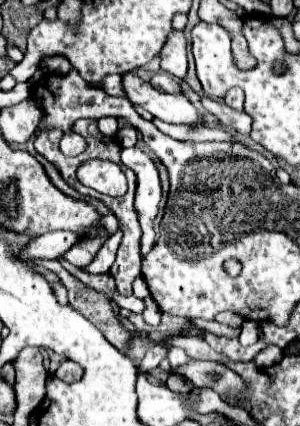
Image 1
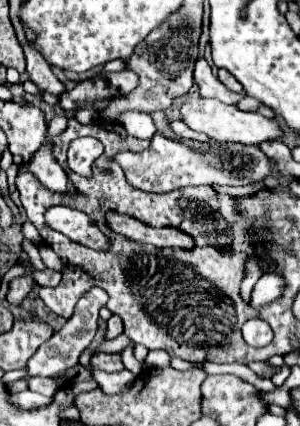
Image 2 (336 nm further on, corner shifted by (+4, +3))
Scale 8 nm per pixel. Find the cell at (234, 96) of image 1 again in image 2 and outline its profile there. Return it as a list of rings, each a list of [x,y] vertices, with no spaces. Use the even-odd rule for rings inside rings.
[[[220,69],[220,71],[218,71],[218,79],[220,79],[230,91],[234,91],[234,93],[244,93],[242,85],[240,85],[240,83],[238,83],[226,69]]]

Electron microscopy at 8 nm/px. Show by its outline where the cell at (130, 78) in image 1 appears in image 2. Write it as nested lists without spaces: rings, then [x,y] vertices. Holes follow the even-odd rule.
[[[190,97],[186,103],[180,107],[180,117],[182,121],[200,133],[206,133],[214,141],[222,143],[244,143],[244,145],[258,145],[268,139],[280,139],[282,131],[274,119],[266,119],[260,113],[244,113],[238,107],[224,105],[216,99],[206,99],[206,97]]]

